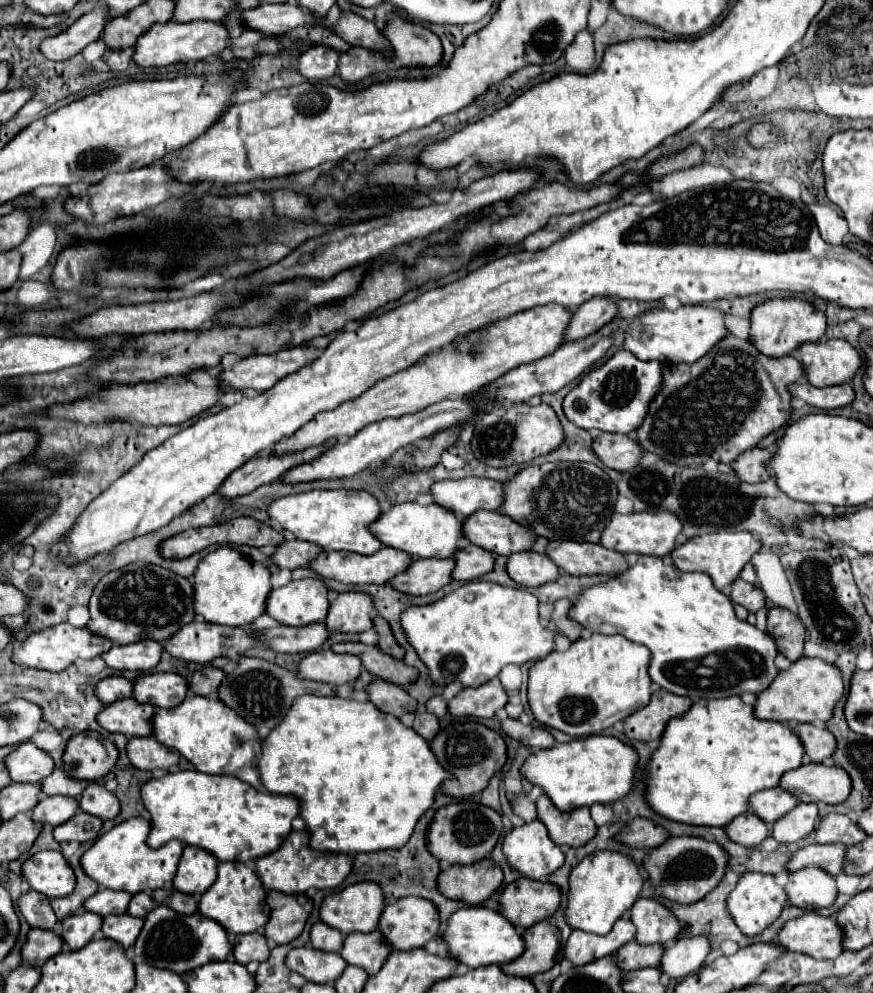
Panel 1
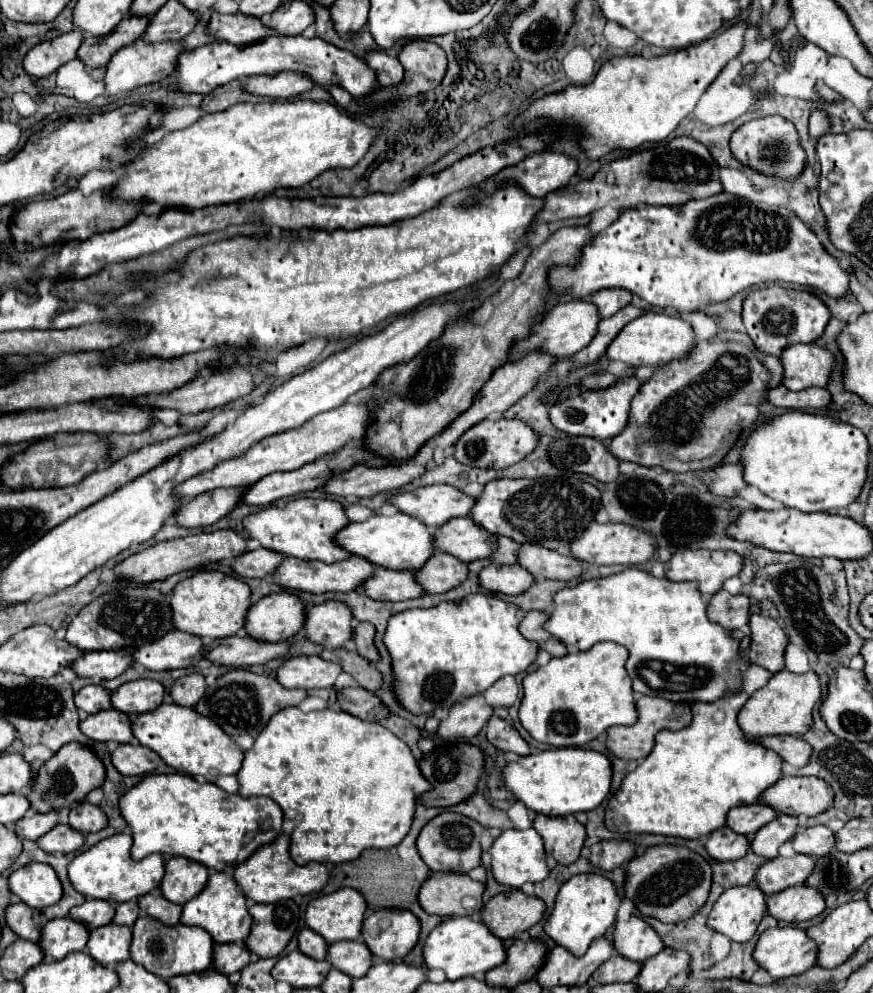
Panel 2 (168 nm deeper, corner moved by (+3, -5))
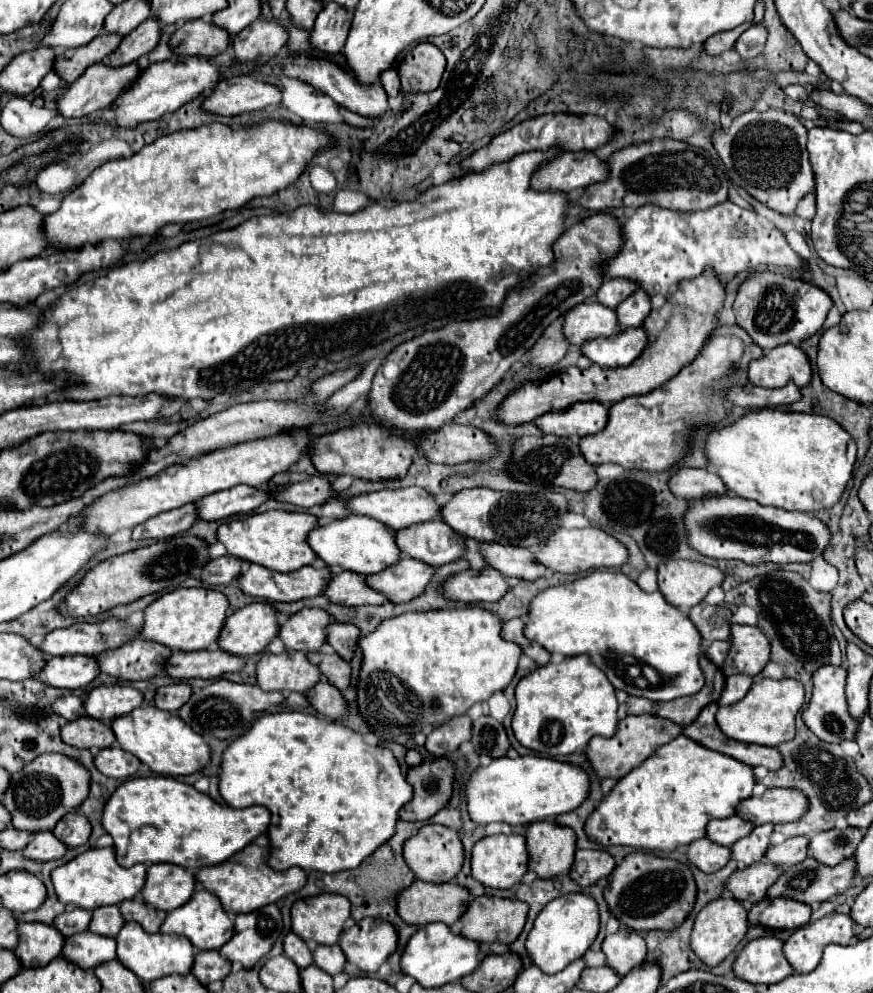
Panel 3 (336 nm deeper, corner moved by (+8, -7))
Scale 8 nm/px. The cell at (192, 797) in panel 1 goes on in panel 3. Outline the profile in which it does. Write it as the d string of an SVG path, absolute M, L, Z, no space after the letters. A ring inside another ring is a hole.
M167 776L129 778L107 800L101 816L105 832L113 838L115 858L121 866L169 862L185 870L221 864L235 852L267 832L269 810L249 806L235 810L213 802L193 786Z

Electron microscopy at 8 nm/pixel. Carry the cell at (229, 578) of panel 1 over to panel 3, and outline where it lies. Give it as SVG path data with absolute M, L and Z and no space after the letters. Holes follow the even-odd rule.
M177 588L163 594L145 608L145 616L143 616L145 622L139 634L149 642L159 642L163 646L169 646L171 650L183 650L183 652L215 650L219 632L227 618L227 610L229 610L229 602L217 590Z

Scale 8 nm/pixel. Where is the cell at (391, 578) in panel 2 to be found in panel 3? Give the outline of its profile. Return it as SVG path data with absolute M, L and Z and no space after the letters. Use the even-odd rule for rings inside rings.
M355 572L331 574L323 596L327 596L331 602L337 602L341 606L365 606L365 604L387 602L383 594L367 588L365 576Z

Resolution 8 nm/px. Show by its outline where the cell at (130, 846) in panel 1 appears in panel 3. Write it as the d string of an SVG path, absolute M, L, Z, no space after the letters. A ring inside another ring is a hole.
M93 848L75 856L71 862L55 868L51 872L51 882L53 882L59 902L73 904L83 910L95 910L99 906L121 904L123 900L133 898L145 884L145 872L147 868L143 864L137 864L131 868L119 866L115 862L113 848Z

